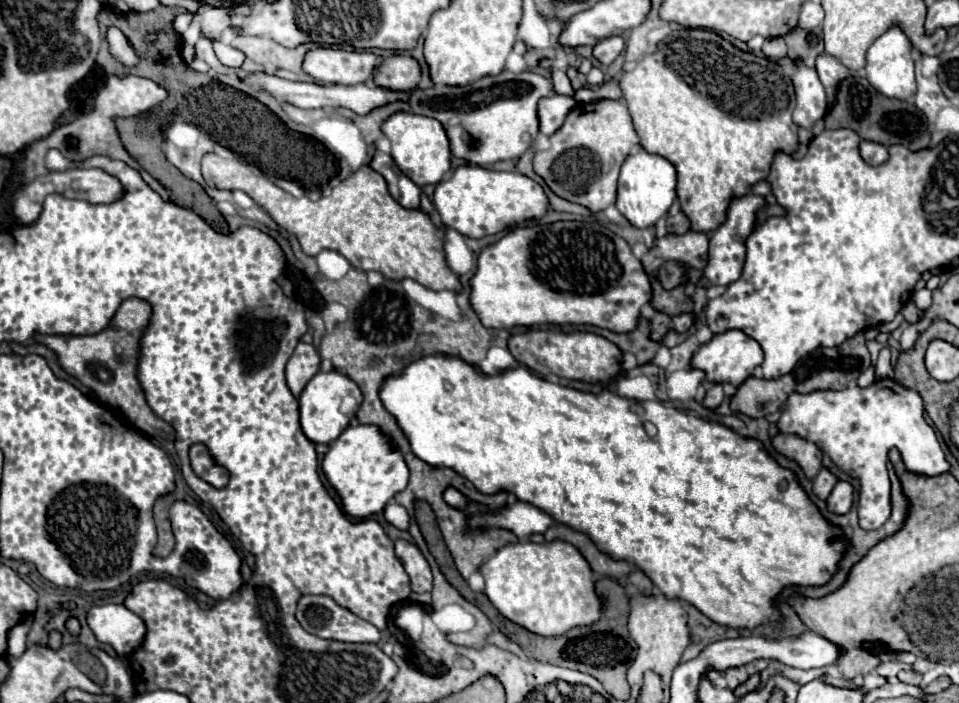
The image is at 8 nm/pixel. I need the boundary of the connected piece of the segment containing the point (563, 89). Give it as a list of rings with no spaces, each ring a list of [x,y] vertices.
[[[550,68],[550,70],[552,70],[552,80],[554,80],[554,88],[556,88],[556,92],[562,94],[562,96],[574,96],[574,88],[570,86],[570,80],[568,80],[566,72],[562,72],[562,70],[554,70],[554,68]]]

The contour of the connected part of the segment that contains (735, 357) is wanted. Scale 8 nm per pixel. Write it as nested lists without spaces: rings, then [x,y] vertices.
[[[732,330],[732,332],[724,332],[720,336],[714,336],[708,344],[700,346],[698,352],[692,356],[692,368],[702,370],[710,384],[730,382],[732,386],[738,388],[748,376],[752,376],[754,368],[760,366],[762,360],[764,360],[764,352],[762,352],[760,344],[756,344],[756,340],[752,340],[750,336],[744,336],[744,332]]]

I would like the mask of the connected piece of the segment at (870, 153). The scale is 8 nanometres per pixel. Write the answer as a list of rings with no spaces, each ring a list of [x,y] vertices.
[[[868,140],[860,142],[860,154],[872,166],[878,166],[888,160],[888,148],[882,144],[876,144],[876,142],[868,142]]]

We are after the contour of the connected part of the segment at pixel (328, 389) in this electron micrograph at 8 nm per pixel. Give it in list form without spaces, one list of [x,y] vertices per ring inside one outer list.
[[[318,372],[298,396],[300,426],[304,436],[314,444],[330,444],[350,424],[360,404],[362,404],[362,396],[354,380],[350,380],[340,372]]]

